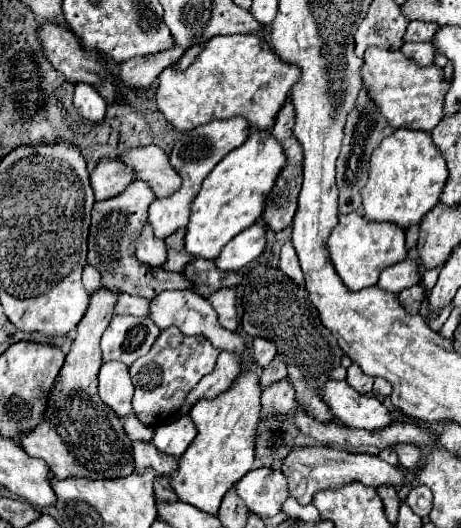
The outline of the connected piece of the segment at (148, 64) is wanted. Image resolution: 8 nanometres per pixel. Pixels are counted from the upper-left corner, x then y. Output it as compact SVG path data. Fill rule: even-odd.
M174 46L172 50L154 54L150 58L132 58L128 62L122 62L120 82L128 88L148 88L158 78L158 74L172 62L176 62L182 54L184 50L180 46Z

